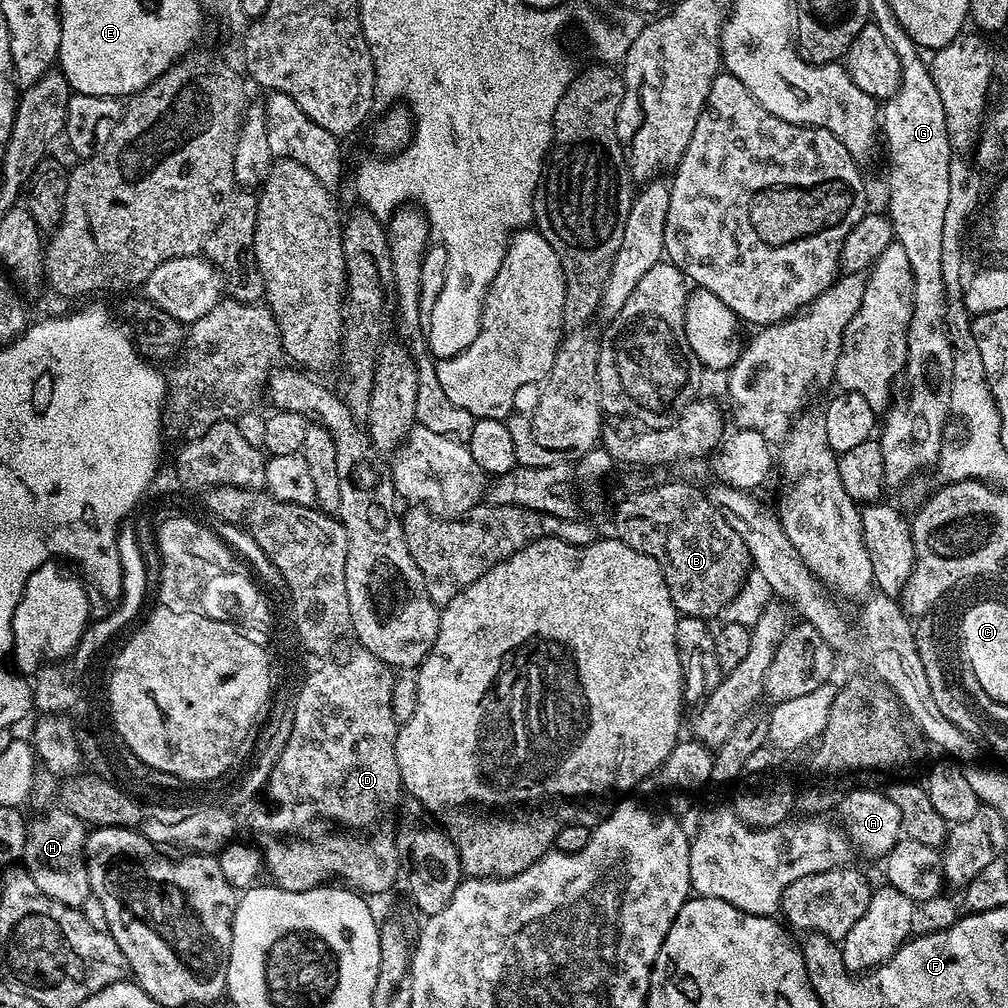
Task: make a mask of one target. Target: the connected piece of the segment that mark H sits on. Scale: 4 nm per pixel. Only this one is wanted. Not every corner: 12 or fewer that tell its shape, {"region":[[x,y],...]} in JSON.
{"region":[[62,806],[28,824],[42,894],[83,909],[86,825]]}

